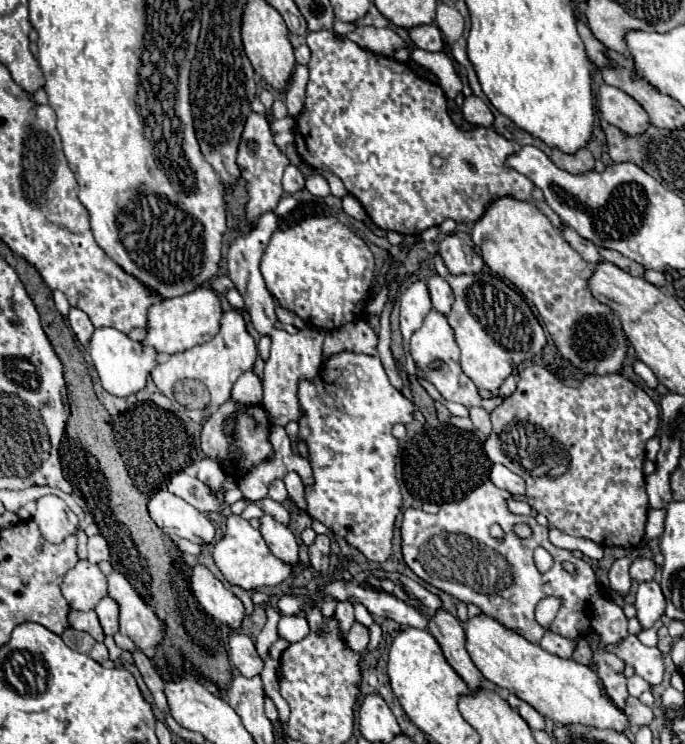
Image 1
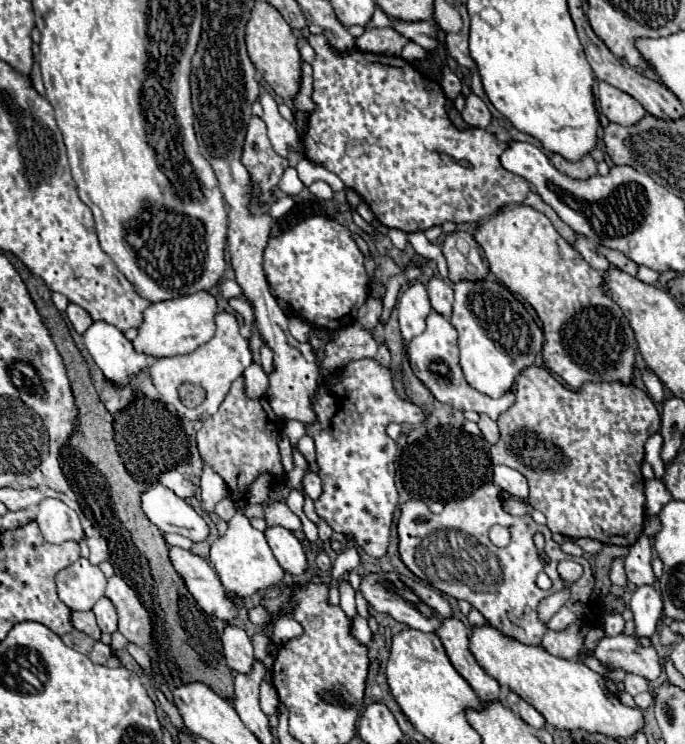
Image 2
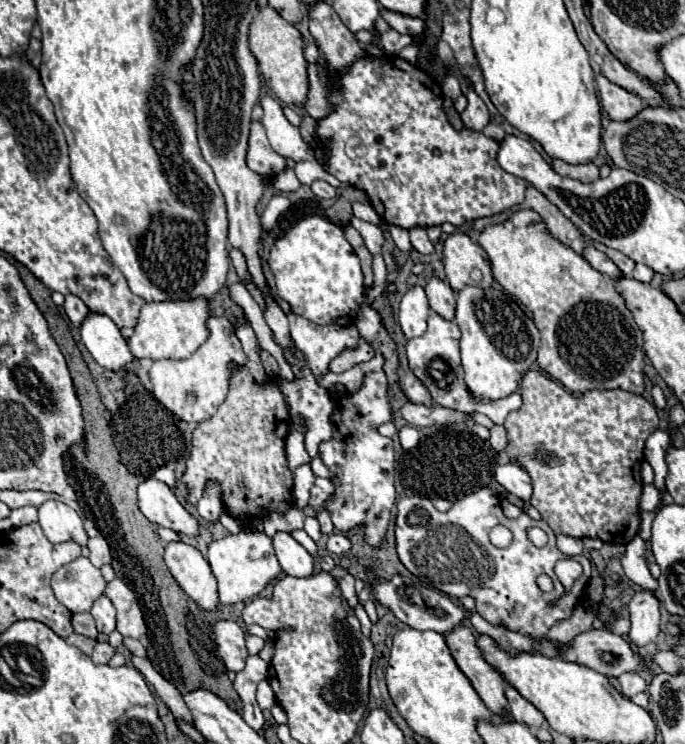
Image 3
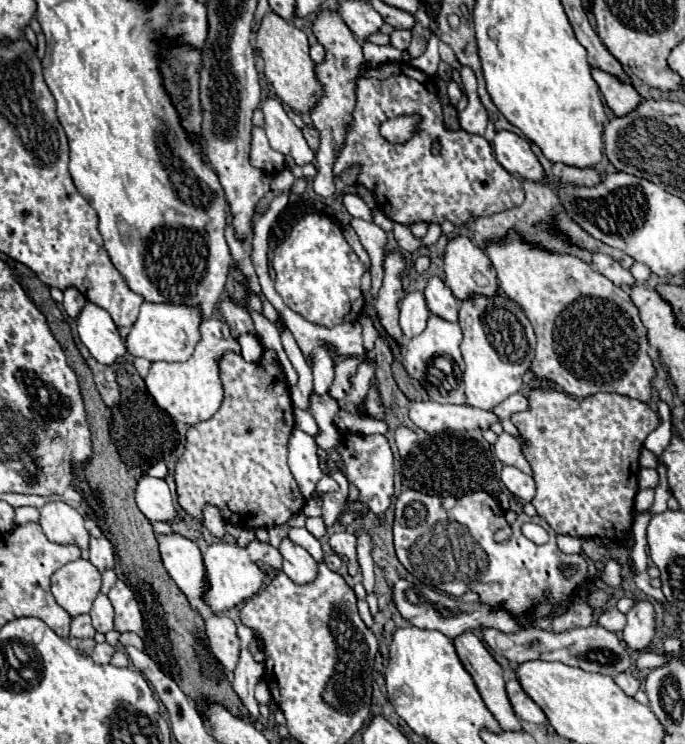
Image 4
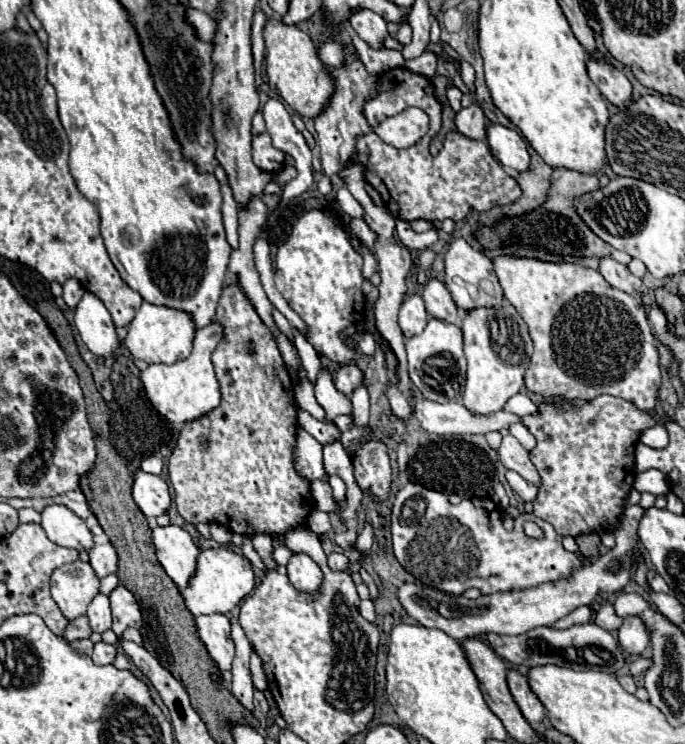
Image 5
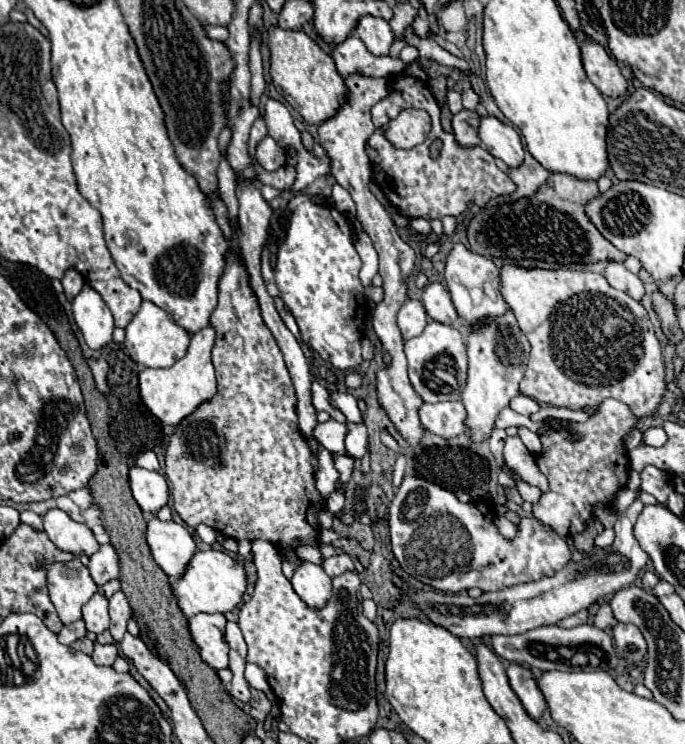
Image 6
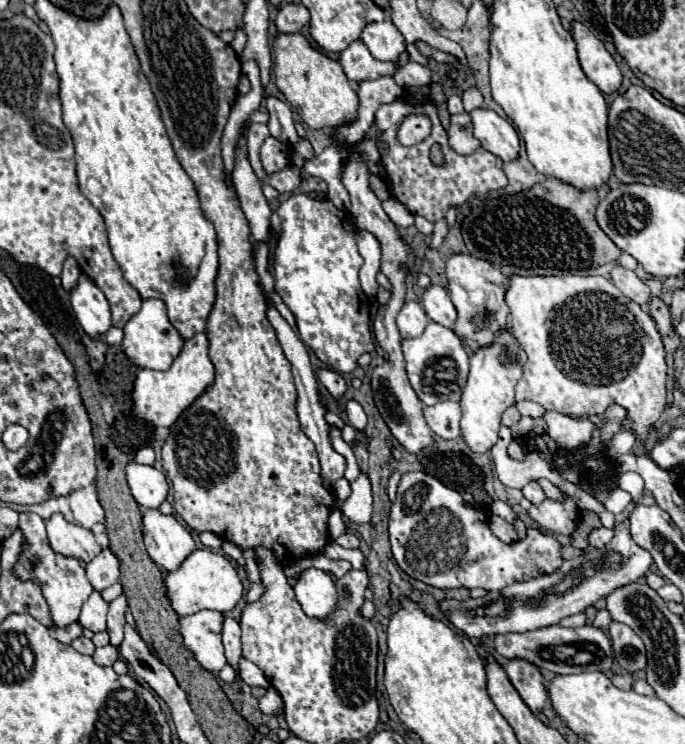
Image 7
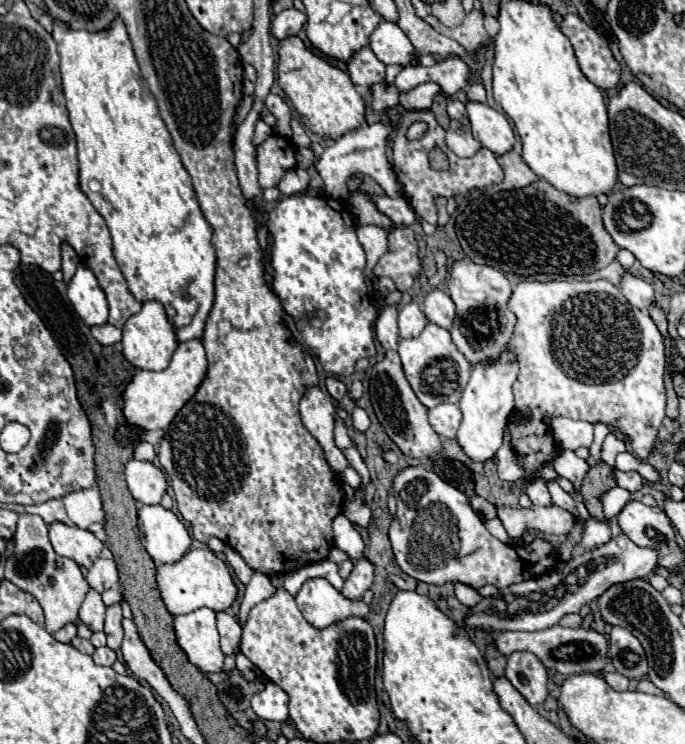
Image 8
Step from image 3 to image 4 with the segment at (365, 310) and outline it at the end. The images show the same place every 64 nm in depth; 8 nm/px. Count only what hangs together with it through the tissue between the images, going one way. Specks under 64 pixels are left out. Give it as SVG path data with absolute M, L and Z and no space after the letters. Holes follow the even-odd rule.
M366 314L360 316L360 324L362 324L362 336L364 336L364 350L370 352L370 350L374 348L376 338L378 338L378 330L374 328L372 320L370 320Z

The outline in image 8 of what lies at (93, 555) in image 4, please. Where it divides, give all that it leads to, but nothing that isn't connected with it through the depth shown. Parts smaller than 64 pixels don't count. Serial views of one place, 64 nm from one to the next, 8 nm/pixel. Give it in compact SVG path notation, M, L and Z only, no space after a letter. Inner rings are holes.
M98 558L92 568L88 570L88 576L86 576L90 588L94 588L96 592L104 592L108 588L114 588L118 586L118 570L116 570L116 562L112 558Z

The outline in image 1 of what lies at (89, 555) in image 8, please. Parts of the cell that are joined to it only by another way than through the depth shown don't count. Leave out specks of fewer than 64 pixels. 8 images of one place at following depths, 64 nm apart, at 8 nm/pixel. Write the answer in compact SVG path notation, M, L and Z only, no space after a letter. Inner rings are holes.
M42 496L38 500L34 522L40 526L42 536L52 544L58 544L66 536L78 532L76 514L58 496Z

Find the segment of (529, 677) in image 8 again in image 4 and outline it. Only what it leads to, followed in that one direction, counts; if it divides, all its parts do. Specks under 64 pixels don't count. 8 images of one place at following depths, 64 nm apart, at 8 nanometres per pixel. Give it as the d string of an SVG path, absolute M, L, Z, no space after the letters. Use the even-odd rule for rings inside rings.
M510 678L506 682L506 690L510 696L510 702L516 710L516 714L524 720L524 722L534 722L534 724L546 724L546 716L542 712L542 708L524 692L524 688L520 686L518 678Z

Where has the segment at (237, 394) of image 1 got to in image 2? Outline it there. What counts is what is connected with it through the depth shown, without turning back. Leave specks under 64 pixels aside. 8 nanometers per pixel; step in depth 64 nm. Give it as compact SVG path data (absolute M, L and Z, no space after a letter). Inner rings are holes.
M252 362L246 370L244 370L244 378L246 378L246 394L250 398L261 398L266 394L268 388L268 374L264 372L264 368L256 362Z

